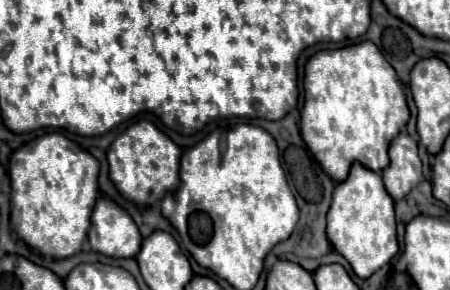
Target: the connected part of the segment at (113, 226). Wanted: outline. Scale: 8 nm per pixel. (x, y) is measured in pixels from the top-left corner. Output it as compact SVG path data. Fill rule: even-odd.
M101 196L93 210L93 226L89 230L91 250L111 258L135 258L141 242L143 238L131 216Z

